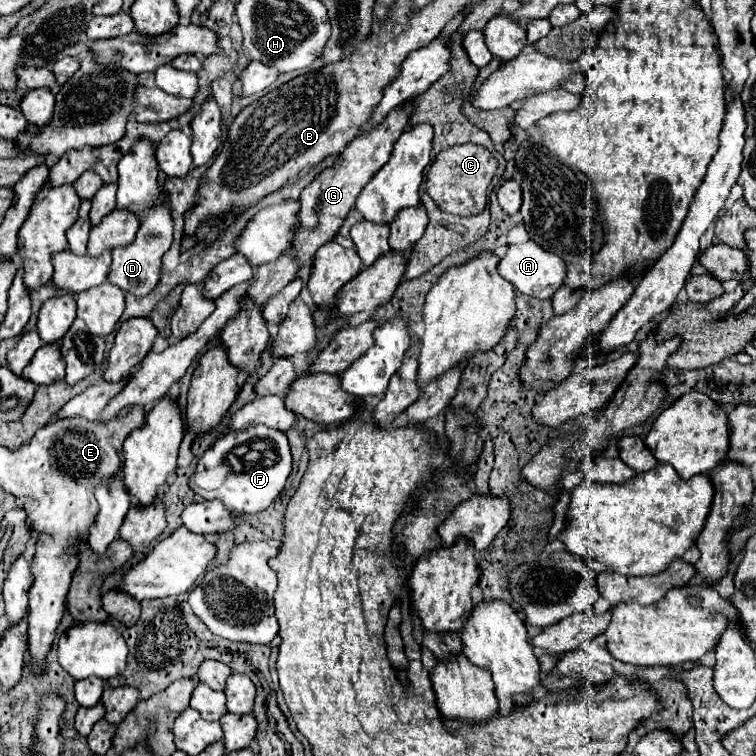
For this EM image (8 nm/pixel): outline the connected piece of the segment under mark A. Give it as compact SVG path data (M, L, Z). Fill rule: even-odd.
M526 241L522 245L510 245L508 253L502 257L498 265L498 271L504 279L508 279L516 287L516 291L536 297L536 299L550 299L562 287L564 277L566 277L564 261L556 257L556 253L542 249L534 241Z

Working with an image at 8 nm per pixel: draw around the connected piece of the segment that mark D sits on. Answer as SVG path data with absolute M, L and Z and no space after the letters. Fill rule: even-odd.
M164 203L152 205L146 211L146 215L144 215L144 219L140 223L136 239L130 245L112 251L112 269L110 269L108 281L112 285L118 285L122 291L130 291L130 293L134 293L138 297L148 295L158 285L162 255L172 245L172 231L174 231L172 225L174 225L174 221L172 221L168 205L164 205Z

